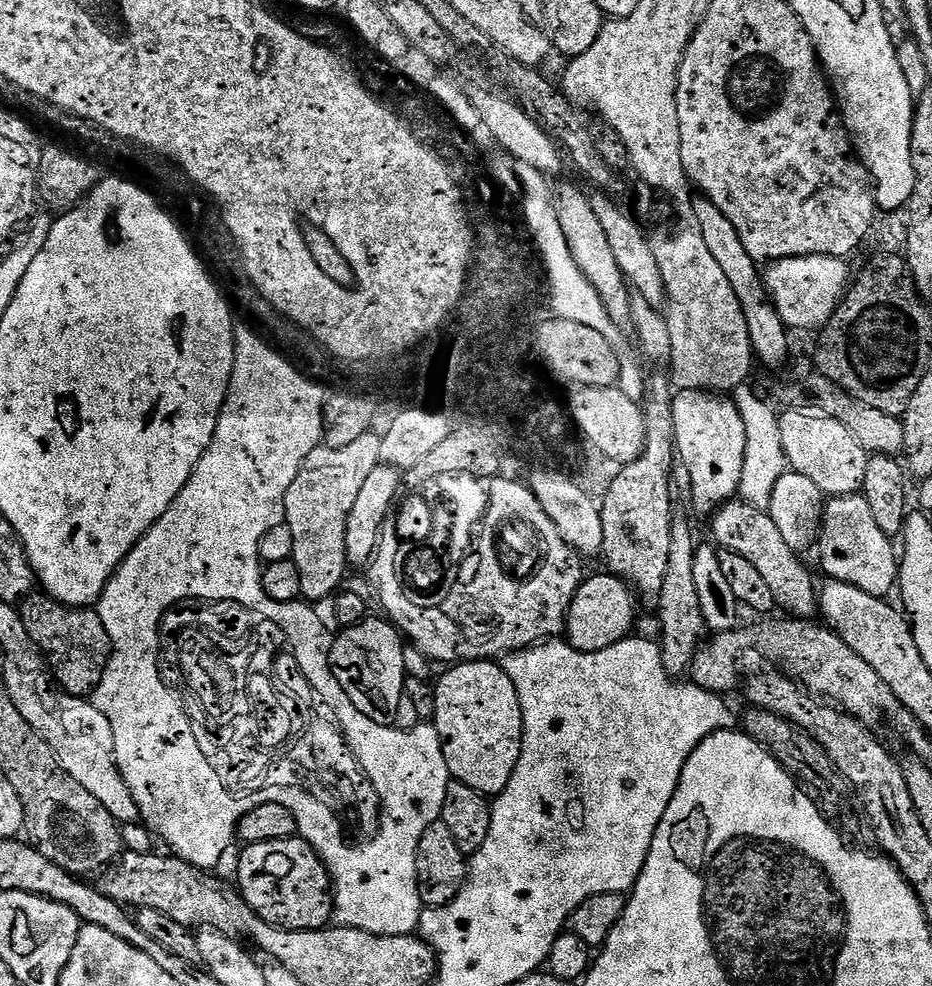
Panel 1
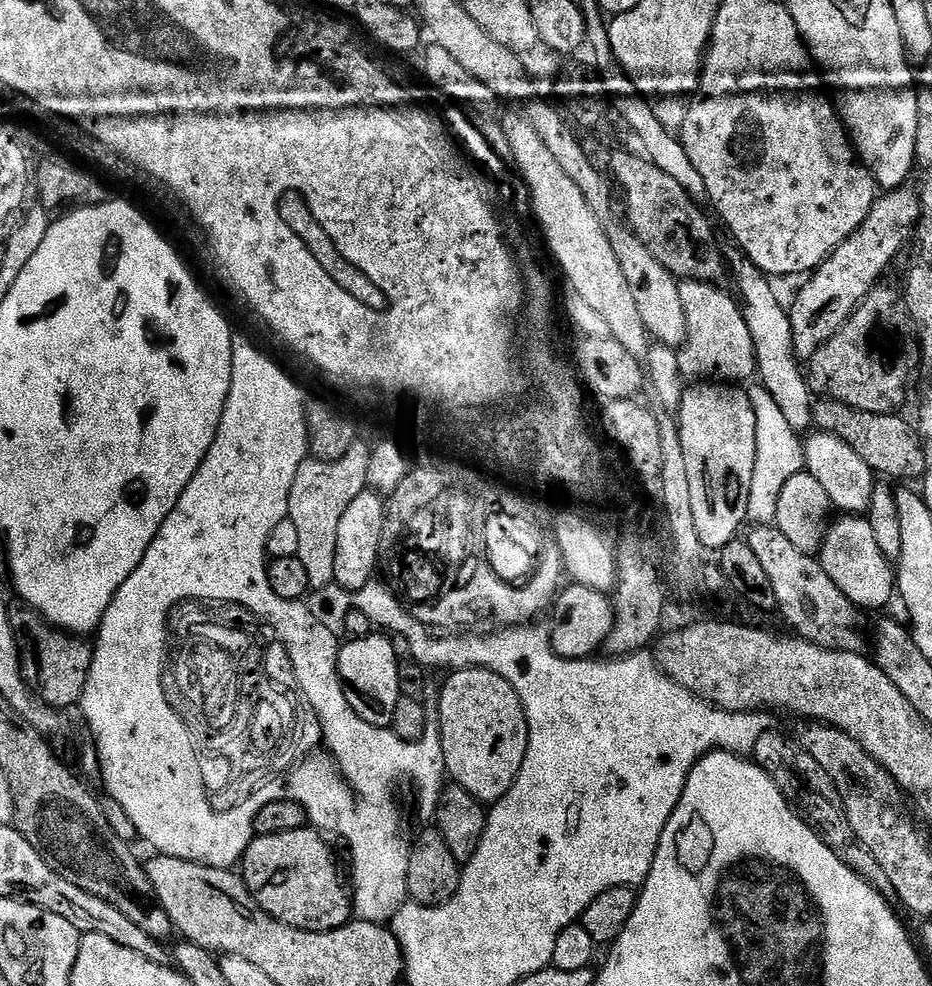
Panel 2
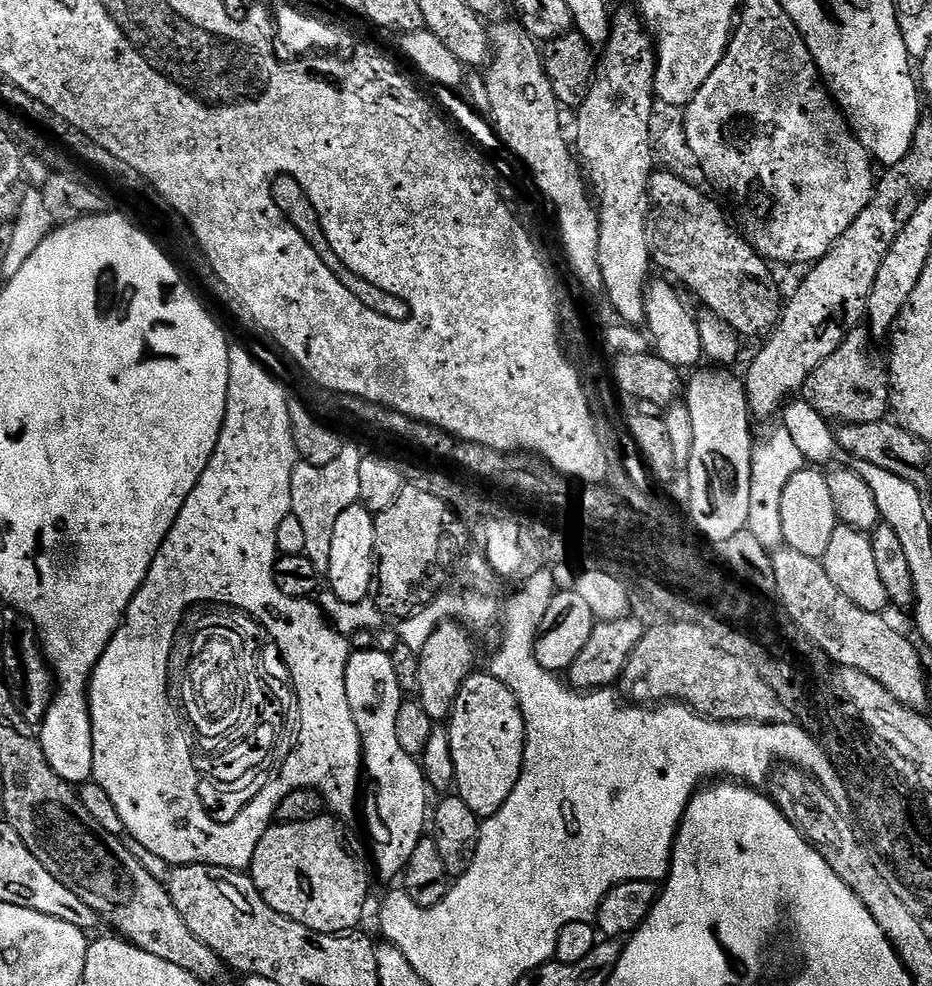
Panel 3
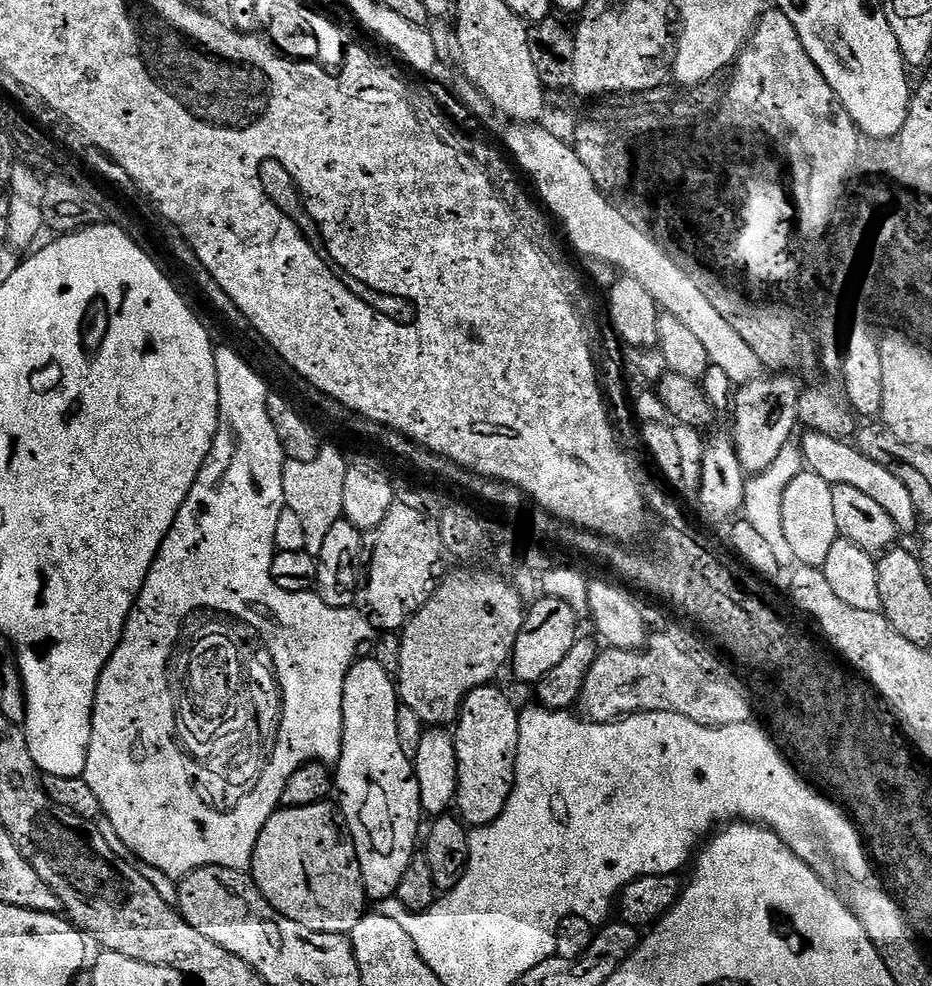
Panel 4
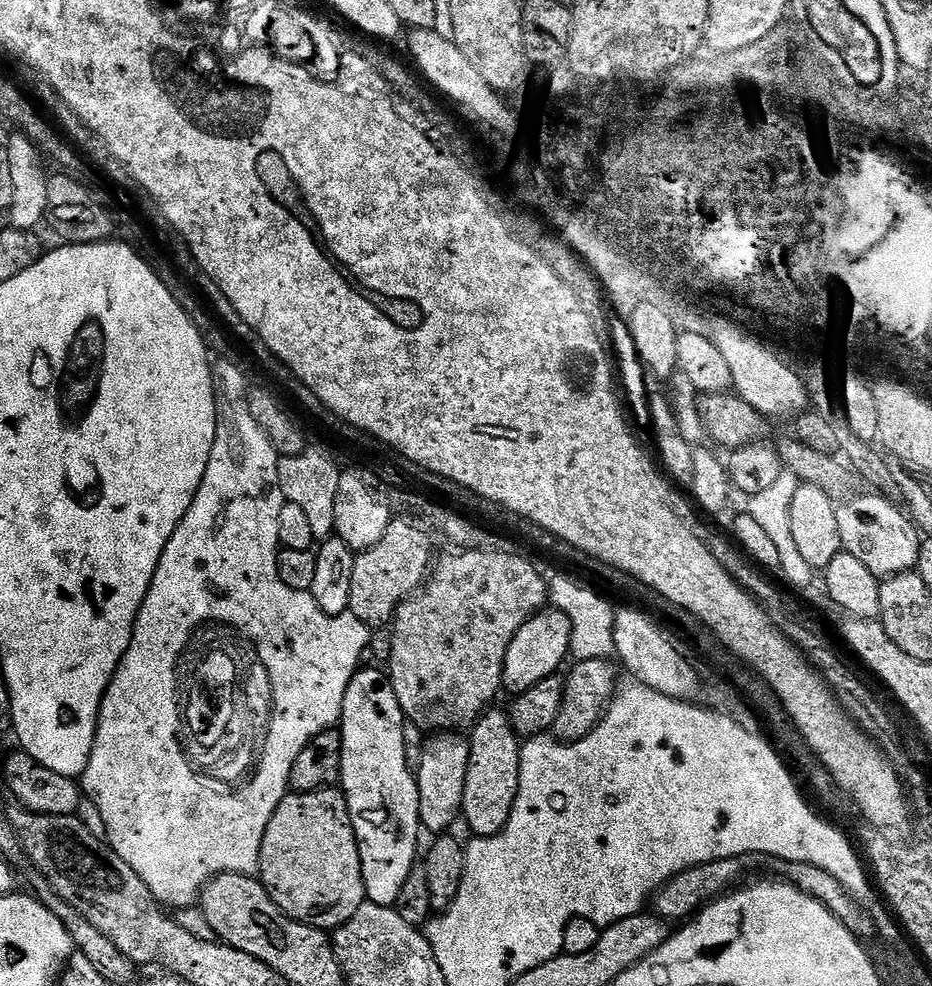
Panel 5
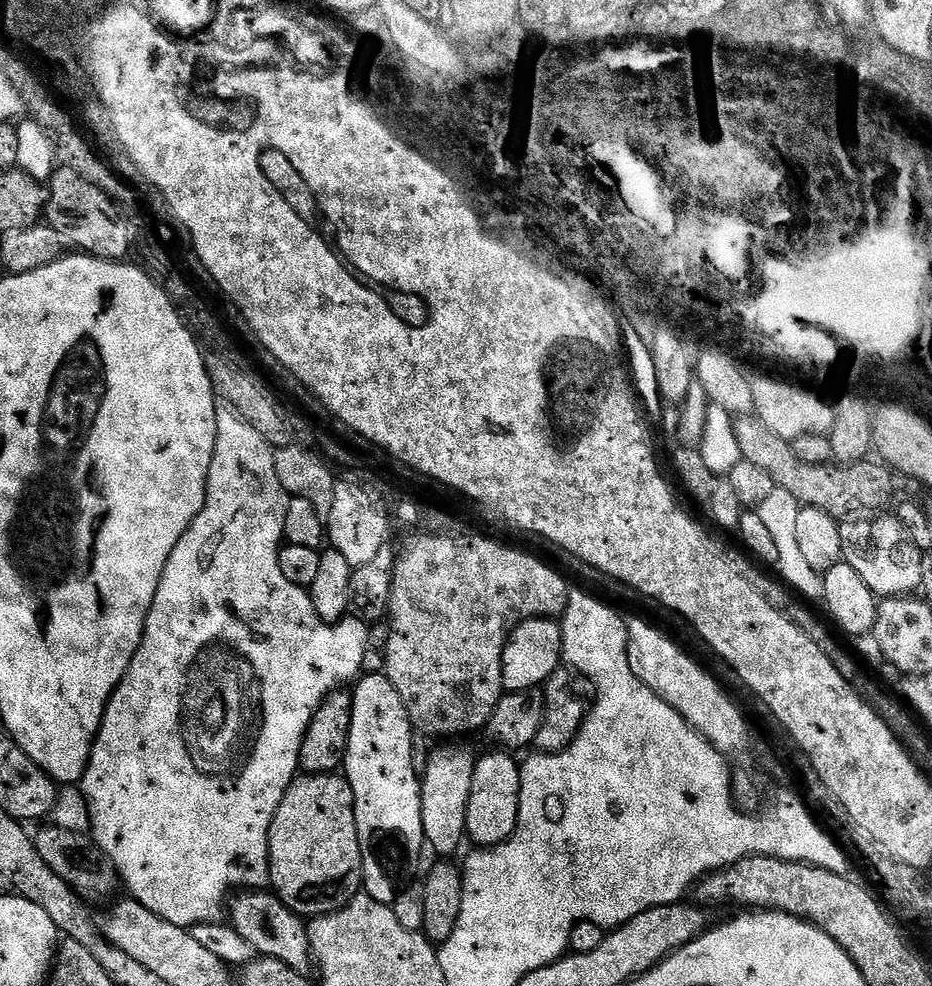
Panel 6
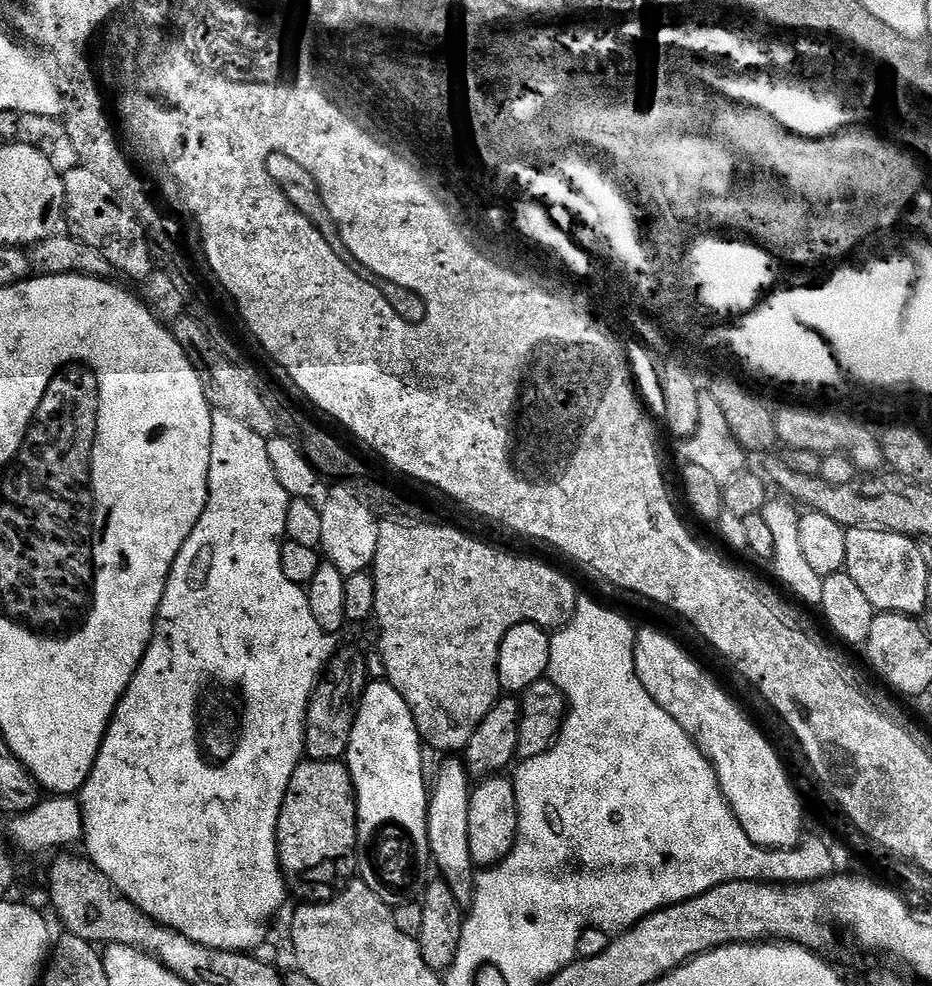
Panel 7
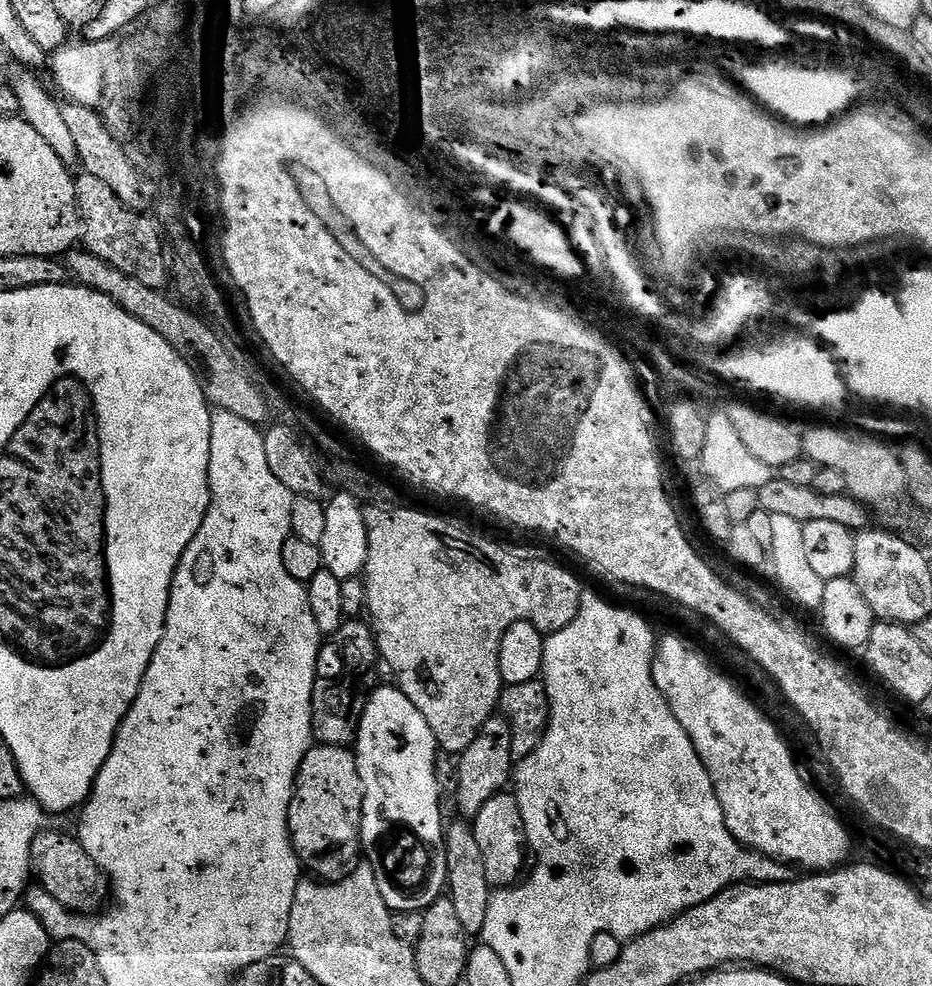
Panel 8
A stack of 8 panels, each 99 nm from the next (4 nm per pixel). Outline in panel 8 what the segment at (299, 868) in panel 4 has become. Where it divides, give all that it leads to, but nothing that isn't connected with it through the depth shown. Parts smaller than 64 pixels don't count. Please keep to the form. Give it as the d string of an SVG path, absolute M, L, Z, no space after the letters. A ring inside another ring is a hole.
M316 744L302 758L288 811L288 837L301 865L320 882L343 880L361 859L364 787L351 747Z

